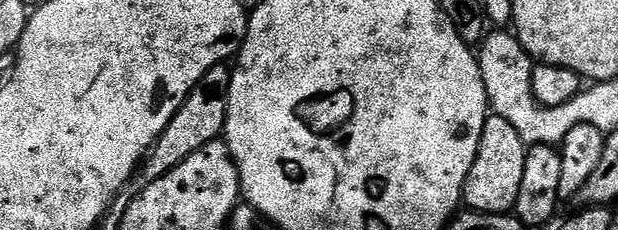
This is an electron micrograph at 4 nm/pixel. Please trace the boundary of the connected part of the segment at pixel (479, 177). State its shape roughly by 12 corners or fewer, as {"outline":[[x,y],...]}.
{"outline":[[486,116],[464,207],[512,213],[525,140],[507,118]]}

